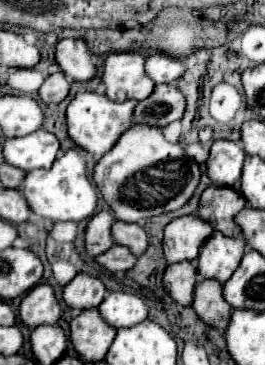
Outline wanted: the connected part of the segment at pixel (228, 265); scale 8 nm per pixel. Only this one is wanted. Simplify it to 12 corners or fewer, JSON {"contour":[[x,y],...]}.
{"contour":[[214,232],[198,256],[198,272],[224,284],[240,266],[244,236]]}

